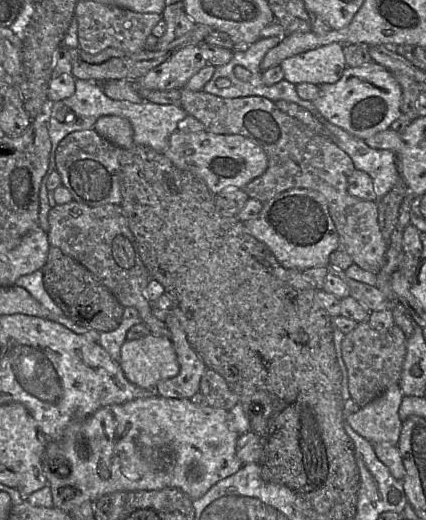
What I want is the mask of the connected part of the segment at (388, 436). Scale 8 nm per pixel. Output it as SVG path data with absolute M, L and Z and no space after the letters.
M399 384L392 385L374 401L346 416L346 422L372 444L396 446L403 423L399 415L403 397Z

